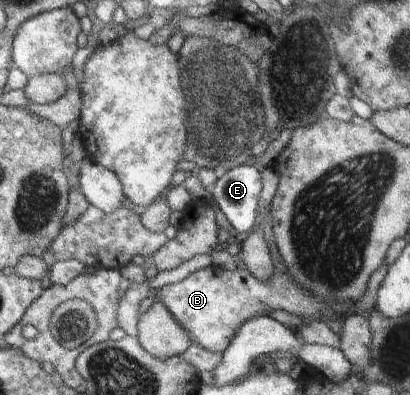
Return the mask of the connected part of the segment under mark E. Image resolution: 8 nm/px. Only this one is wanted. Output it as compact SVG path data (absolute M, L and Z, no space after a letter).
M239 165L219 172L211 190L212 199L229 220L233 232L249 232L257 226L261 173L254 165Z

